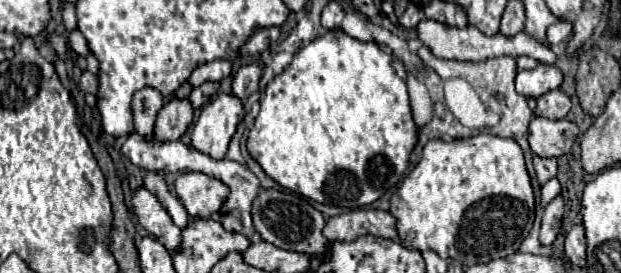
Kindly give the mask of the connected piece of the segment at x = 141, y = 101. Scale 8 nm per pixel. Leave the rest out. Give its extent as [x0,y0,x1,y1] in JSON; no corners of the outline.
[131,88,163,136]

